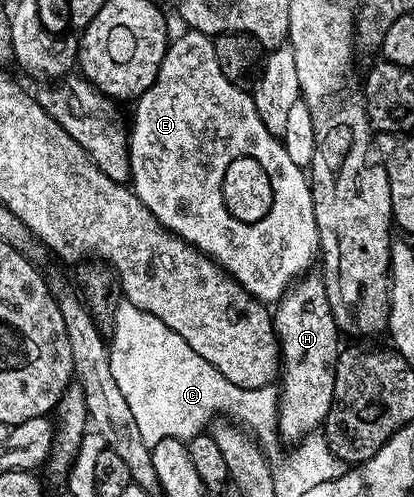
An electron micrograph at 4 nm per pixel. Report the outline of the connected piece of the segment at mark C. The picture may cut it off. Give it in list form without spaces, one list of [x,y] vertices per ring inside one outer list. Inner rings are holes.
[[[126,300],[120,301],[116,305],[115,327],[110,335],[109,349],[110,370],[116,386],[125,397],[126,404],[130,404],[130,412],[134,412],[134,420],[138,423],[138,432],[142,432],[142,440],[146,440],[148,447],[158,444],[158,440],[163,438],[187,440],[195,434],[203,434],[217,416],[235,420],[241,427],[247,428],[265,451],[271,452],[278,446],[276,410],[280,407],[280,395],[277,387],[269,384],[262,388],[238,388],[238,384],[230,384],[230,380],[226,380],[214,364],[202,360],[202,356],[198,356],[198,352],[194,352],[194,348],[190,348],[178,332],[166,328],[158,316],[150,316],[150,312],[142,312],[142,308]]]

